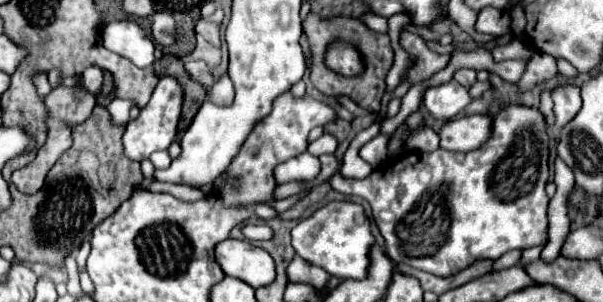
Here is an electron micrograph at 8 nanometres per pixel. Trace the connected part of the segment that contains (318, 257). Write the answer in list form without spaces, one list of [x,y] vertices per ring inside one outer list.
[[[332,200],[320,210],[316,210],[310,218],[300,220],[290,234],[296,254],[306,262],[320,266],[328,274],[342,280],[344,278],[362,280],[366,276],[368,250],[374,244],[374,236],[370,232],[370,220],[360,204],[348,200]]]

